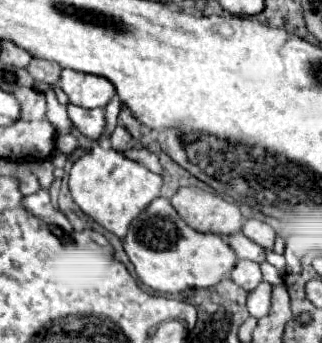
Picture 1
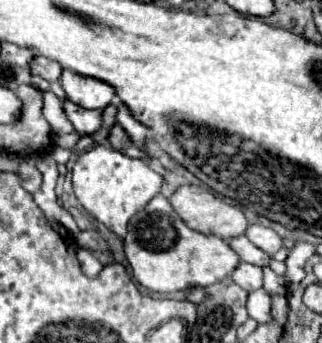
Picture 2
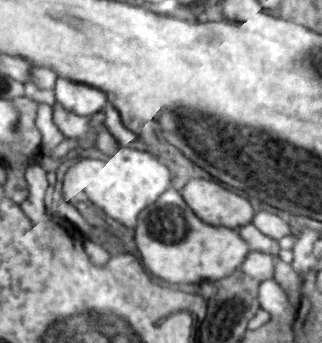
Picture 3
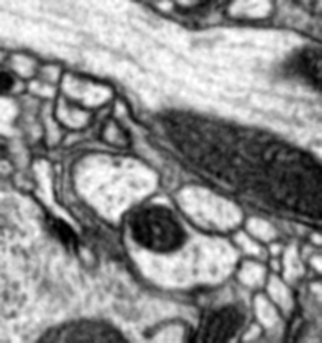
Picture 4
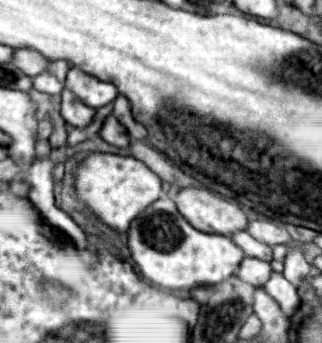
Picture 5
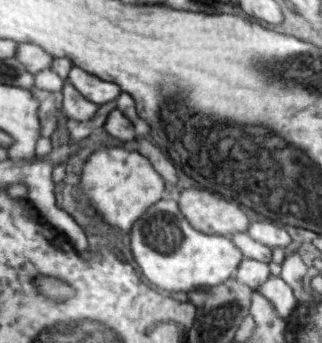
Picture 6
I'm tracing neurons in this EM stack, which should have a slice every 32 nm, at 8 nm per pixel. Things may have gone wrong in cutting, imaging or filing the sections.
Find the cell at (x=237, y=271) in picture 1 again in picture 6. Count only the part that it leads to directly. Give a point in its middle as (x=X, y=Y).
(x=253, y=273)

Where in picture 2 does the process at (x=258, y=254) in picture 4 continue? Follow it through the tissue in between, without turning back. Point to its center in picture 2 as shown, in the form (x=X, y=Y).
(x=246, y=251)

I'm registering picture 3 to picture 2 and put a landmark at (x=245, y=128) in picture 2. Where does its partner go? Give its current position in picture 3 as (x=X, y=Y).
(x=254, y=121)

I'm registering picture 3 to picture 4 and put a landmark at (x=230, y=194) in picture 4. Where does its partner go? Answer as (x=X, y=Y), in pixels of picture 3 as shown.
(x=238, y=190)

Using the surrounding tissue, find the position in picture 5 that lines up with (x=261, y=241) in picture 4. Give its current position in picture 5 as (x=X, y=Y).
(x=264, y=243)

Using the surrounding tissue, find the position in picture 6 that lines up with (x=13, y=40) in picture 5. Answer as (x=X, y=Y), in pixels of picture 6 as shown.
(x=15, y=34)

